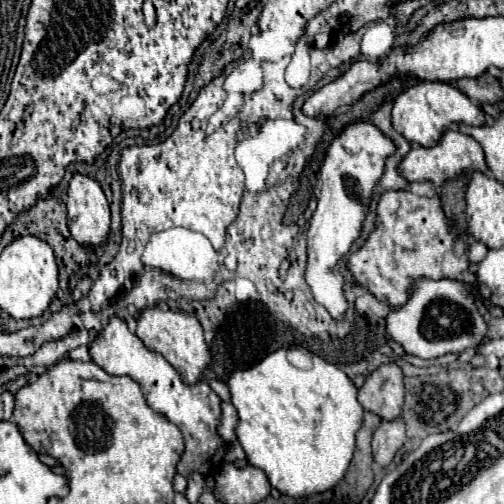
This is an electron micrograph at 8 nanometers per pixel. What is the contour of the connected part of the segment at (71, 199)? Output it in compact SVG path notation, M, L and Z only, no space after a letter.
M74 172L68 184L68 228L80 244L102 244L110 230L110 208L100 184Z

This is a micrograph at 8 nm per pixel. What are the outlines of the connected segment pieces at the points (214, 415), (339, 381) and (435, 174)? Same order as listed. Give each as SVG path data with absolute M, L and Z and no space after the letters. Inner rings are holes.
M118 316L108 318L108 324L98 332L94 342L90 344L90 358L108 374L134 378L142 386L148 404L180 428L186 444L186 450L178 462L178 472L182 476L188 476L188 472L200 472L202 476L218 472L226 452L226 442L216 432L220 418L220 398L204 380L196 384L184 384L180 374L168 364L168 360L164 360L162 354L148 350Z
M280 348L252 368L232 370L226 380L232 396L230 400L238 410L238 424L234 432L248 456L248 462L264 470L270 484L288 496L310 496L316 492L326 492L342 480L352 460L354 434L358 432L364 414L364 408L356 400L356 386L338 366L308 350L304 356L310 360L310 366L298 368L288 360L288 350Z
M456 128L444 130L440 140L434 146L430 146L430 148L420 146L420 144L412 144L408 154L398 164L398 174L404 176L408 182L426 182L426 180L430 180L436 186L440 186L448 178L454 178L456 174L466 172L466 170L488 172L488 168L484 164L484 152L482 152L480 144L476 144L476 140L472 136L462 134Z

